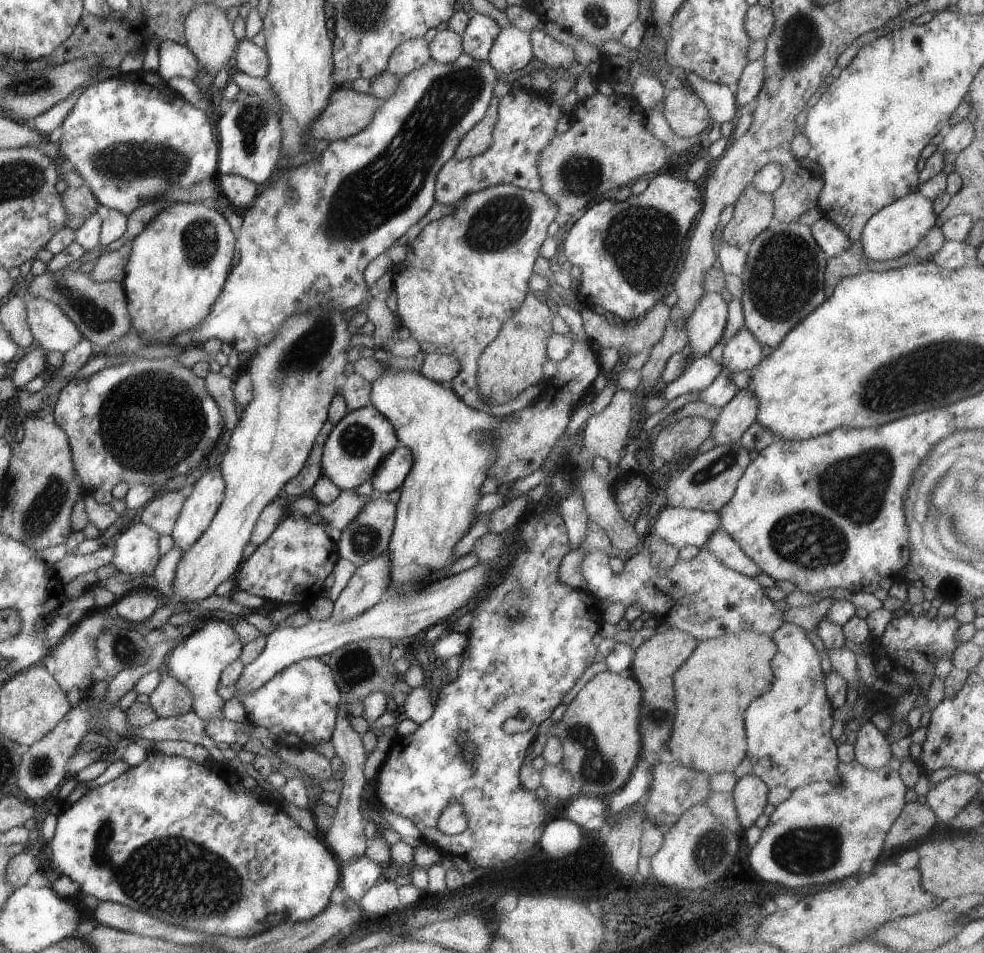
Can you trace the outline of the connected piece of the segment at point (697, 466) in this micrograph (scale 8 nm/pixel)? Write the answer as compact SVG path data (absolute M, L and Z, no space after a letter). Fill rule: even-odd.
M740 439L727 445L716 445L706 453L698 453L666 486L666 506L718 513L734 496L739 478L746 472L750 463L750 451L743 447Z

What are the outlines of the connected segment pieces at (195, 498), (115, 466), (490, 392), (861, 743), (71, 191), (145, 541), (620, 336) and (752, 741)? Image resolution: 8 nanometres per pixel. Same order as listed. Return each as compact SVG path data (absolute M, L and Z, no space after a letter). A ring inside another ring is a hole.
M215 466L187 491L187 501L171 534L175 546L188 551L205 534L224 502L225 488L219 466Z
M132 354L128 357L125 364L105 368L86 378L76 378L69 380L69 383L60 389L54 405L55 423L68 433L69 443L72 445L72 457L78 476L85 482L86 491L92 493L98 490L104 490L109 493L117 484L126 482L130 486L134 485L154 485L160 488L170 478L180 481L180 474L188 474L208 452L214 448L214 444L218 442L220 434L222 434L222 411L218 403L212 398L205 385L205 380L194 375L191 368L184 367L174 357L161 357L159 359L150 360L148 354L139 355Z
M530 291L526 295L518 312L504 323L498 336L488 344L478 359L477 387L484 400L494 405L504 404L542 380L542 366L548 361L547 342L553 333L553 317L539 294Z
M870 719L865 720L857 735L858 739L854 745L855 760L870 770L880 770L888 766L893 757L891 744Z
M88 185L69 187L62 193L69 214L69 225L72 230L84 224L90 216L99 210L99 202Z
M133 521L110 543L115 550L112 564L132 576L152 574L160 558L160 537L161 534L150 525Z
M663 302L658 303L654 308L651 308L640 320L634 323L625 322L624 327L613 324L611 318L606 318L603 315L598 315L593 309L582 308L579 312L583 318L583 327L590 341L596 347L604 347L617 350L626 348L630 354L640 353L641 351L649 352L659 339L664 336L667 324L671 320L671 307Z
M784 623L771 636L777 646L777 653L771 660L772 672L775 679L768 692L763 693L748 706L746 710L745 733L747 736L747 756L753 766L751 774L762 779L771 789L784 785L791 789L806 788L818 782L832 782L841 784L841 774L838 770L839 758L837 745L839 742L832 739L830 729L835 720L832 718L833 709L828 700L825 689L825 673L820 661L822 655L816 651L814 643L804 634L804 629L792 623Z

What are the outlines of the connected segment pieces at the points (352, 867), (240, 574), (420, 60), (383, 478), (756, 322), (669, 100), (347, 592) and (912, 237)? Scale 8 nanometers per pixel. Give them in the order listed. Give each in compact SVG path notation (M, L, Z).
M366 855L351 863L340 865L341 882L348 898L359 901L372 886L382 880L382 869Z
M291 513L285 516L276 530L260 546L257 546L253 554L242 562L236 572L235 581L239 593L256 595L262 597L272 605L281 606L285 604L300 604L306 610L316 599L320 599L324 592L324 580L332 574L337 560L337 543L326 533L320 523L312 521L311 517Z
M424 38L405 40L391 54L387 71L398 76L410 74L432 59Z
M402 444L382 461L375 475L371 478L377 494L387 495L392 490L400 488L410 474L413 465L412 451Z
M772 219L771 225L753 240L740 276L744 289L741 301L745 326L762 346L780 346L797 323L826 302L827 260L811 228L799 222L781 223Z
M686 84L665 96L663 115L674 133L686 140L690 140L690 136L705 138L711 128L710 109Z
M386 552L356 569L346 588L333 602L330 620L341 623L355 619L384 600L389 593L389 555Z
M919 190L911 192L881 211L874 213L862 231L860 241L863 246L863 256L872 260L885 261L899 258L909 253L937 224L937 214L931 198L925 197Z

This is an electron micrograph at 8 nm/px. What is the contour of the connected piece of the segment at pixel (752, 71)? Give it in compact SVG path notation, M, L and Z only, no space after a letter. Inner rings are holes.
M764 56L749 62L742 71L739 81L736 83L735 101L738 106L748 109L765 86L766 76L764 74Z

